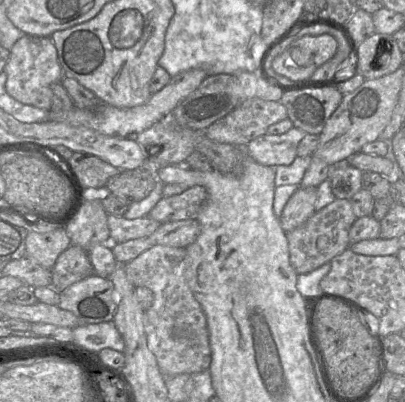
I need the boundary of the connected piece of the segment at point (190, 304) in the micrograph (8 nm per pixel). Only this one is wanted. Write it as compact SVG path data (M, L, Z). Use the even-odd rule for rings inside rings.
M154 245L125 264L128 279L135 287L149 288L154 294L143 323L148 348L155 355L163 376L198 373L209 369L211 349L204 311L185 277L185 248Z

